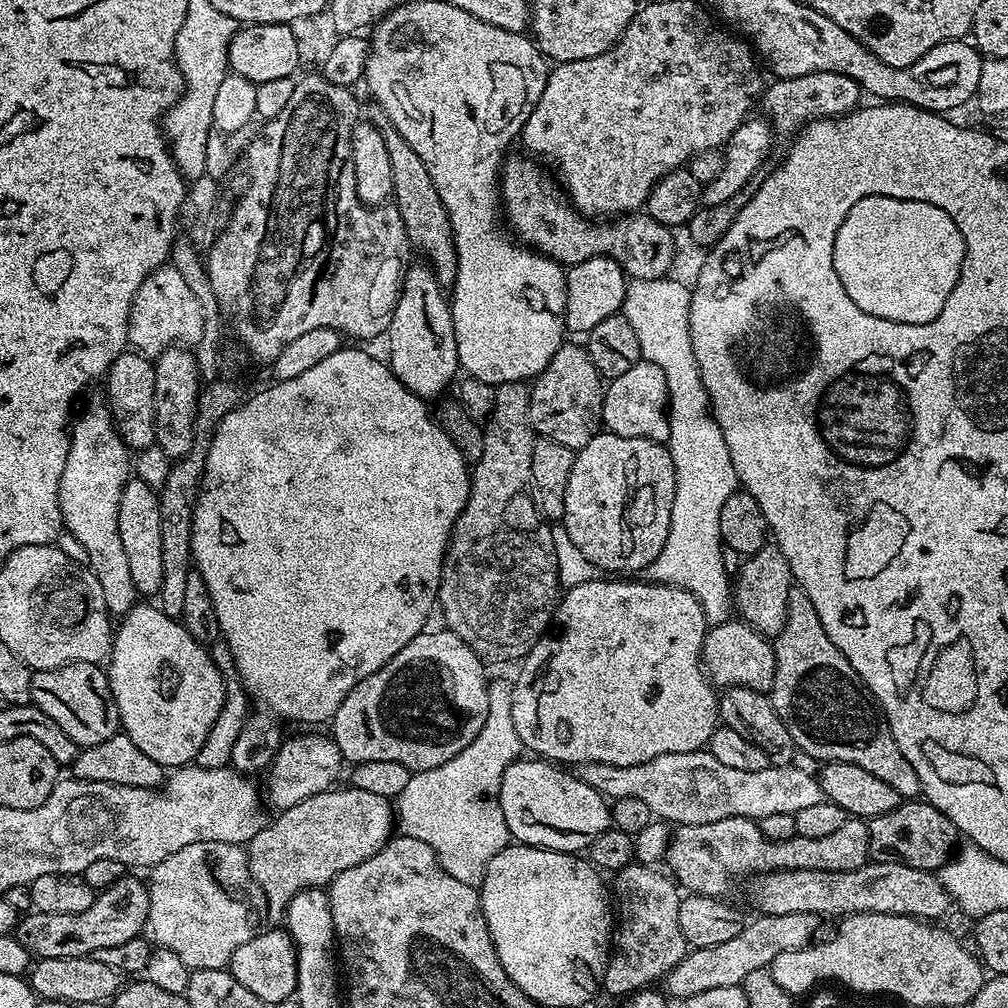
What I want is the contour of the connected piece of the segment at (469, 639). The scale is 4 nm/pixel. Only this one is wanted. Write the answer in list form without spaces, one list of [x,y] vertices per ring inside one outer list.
[[[527,383],[502,384],[496,388],[496,401],[494,410],[483,425],[484,445],[479,460],[475,461],[474,471],[471,473],[472,489],[468,495],[466,506],[462,514],[456,519],[452,527],[452,538],[448,541],[448,550],[444,557],[444,570],[440,573],[440,595],[438,597],[438,608],[444,611],[444,620],[447,631],[452,632],[462,642],[466,642],[480,657],[481,661],[492,664],[504,664],[507,660],[523,661],[541,636],[549,631],[553,623],[558,607],[558,597],[561,595],[560,579],[558,578],[558,558],[554,558],[554,542],[552,541],[552,524],[545,521],[540,514],[540,505],[536,503],[534,489],[532,487],[532,471],[530,470],[530,458],[532,457],[532,445],[534,433],[530,422],[530,388]]]

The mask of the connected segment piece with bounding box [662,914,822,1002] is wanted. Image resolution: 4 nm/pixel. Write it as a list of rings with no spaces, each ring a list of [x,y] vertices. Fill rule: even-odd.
[[[763,914],[749,919],[744,928],[730,942],[722,942],[719,946],[692,948],[664,976],[662,988],[673,1001],[679,1002],[690,998],[694,994],[702,994],[706,990],[718,990],[726,986],[743,985],[746,974],[753,970],[767,968],[778,954],[786,954],[790,950],[807,948],[813,943],[816,927],[822,924],[821,917],[814,914],[778,914],[765,916]]]

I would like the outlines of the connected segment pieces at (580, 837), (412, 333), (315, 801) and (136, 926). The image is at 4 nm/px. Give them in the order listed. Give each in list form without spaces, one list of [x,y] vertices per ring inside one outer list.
[[[517,758],[500,779],[500,805],[506,818],[508,835],[521,844],[535,844],[537,848],[552,848],[556,852],[580,854],[598,834],[610,827],[610,804],[598,790],[586,786],[575,771],[543,758]]]
[[[419,263],[413,268],[411,265],[402,277],[400,296],[386,333],[386,363],[409,390],[432,402],[447,390],[452,379],[457,379],[456,372],[459,373],[461,367],[449,297],[427,263]]]
[[[351,786],[333,787],[326,792],[319,792],[302,802],[298,806],[290,806],[279,813],[277,820],[269,819],[254,838],[246,845],[248,865],[252,880],[256,883],[260,893],[264,896],[266,916],[272,922],[285,919],[286,909],[295,896],[303,888],[318,888],[327,886],[332,880],[342,874],[342,870],[350,870],[350,866],[358,866],[358,862],[366,862],[382,846],[386,846],[394,835],[394,804],[391,799],[369,791]]]
[[[136,874],[118,878],[108,888],[96,892],[96,901],[88,912],[82,914],[46,914],[35,910],[21,915],[14,933],[18,942],[39,959],[78,958],[90,956],[103,948],[124,948],[131,940],[148,928],[150,898],[148,884],[140,881]]]

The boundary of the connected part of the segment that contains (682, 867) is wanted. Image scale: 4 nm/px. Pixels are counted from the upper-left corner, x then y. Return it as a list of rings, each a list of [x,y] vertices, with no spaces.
[[[739,816],[705,824],[679,825],[668,843],[666,868],[685,893],[724,898],[729,895],[728,880],[736,880],[739,876],[751,878],[757,872],[777,872],[783,868],[831,872],[858,870],[858,866],[869,863],[869,850],[868,826],[859,818],[850,818],[834,830],[834,834],[826,834],[826,838],[795,835],[789,840],[765,840],[760,835],[757,821]]]

